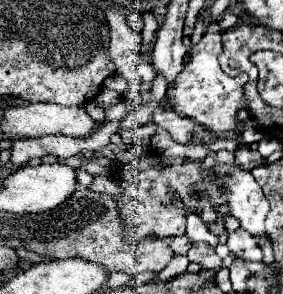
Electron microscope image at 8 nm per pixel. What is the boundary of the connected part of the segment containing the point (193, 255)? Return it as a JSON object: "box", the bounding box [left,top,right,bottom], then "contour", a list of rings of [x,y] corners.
{"box":[188,243,222,269],"contour":[[[192,243],[190,251],[188,251],[188,261],[198,263],[202,269],[220,269],[222,267],[222,259],[216,255],[214,247],[210,247],[208,243]]]}

